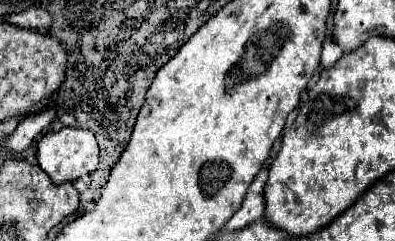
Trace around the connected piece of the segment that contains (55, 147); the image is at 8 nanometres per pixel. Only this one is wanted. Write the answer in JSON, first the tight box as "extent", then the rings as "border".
{"extent":[36,127,98,183],"border":[[[62,127],[60,131],[46,133],[36,145],[38,165],[48,173],[54,183],[68,183],[98,169],[98,143],[94,133],[80,127]]]}

